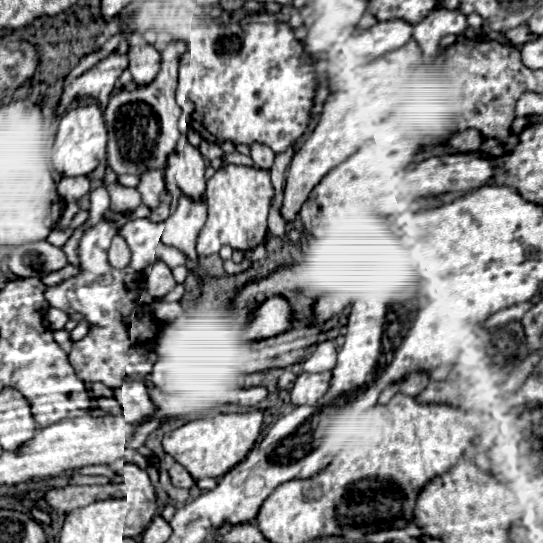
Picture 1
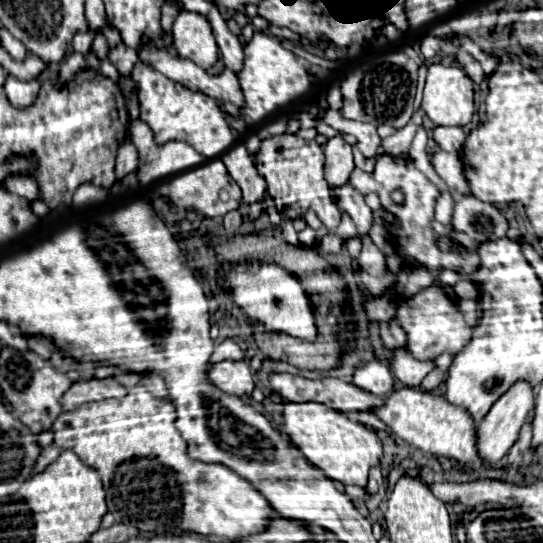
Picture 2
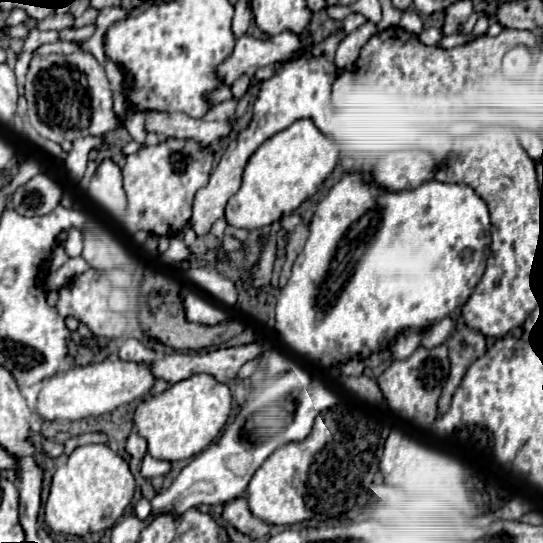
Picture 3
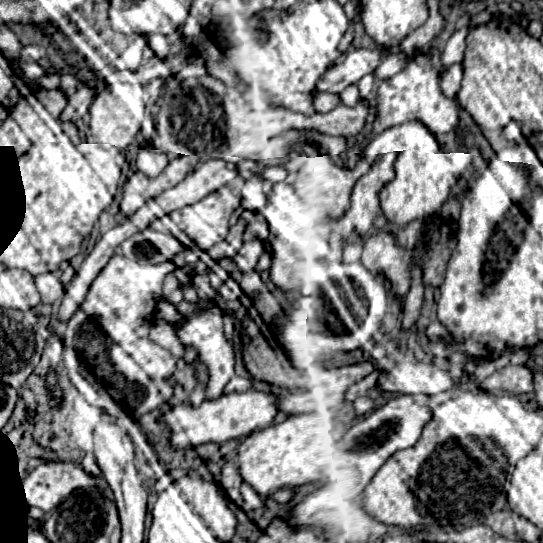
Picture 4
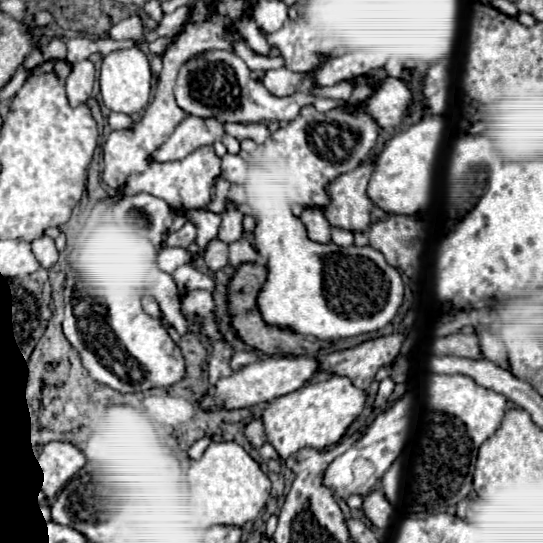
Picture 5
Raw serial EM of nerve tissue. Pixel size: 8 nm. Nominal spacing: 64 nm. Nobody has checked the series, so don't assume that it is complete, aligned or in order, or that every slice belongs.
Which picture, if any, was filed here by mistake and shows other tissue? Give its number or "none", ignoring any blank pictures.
none

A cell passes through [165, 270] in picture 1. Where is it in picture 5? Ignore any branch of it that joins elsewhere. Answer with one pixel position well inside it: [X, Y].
[242, 252]

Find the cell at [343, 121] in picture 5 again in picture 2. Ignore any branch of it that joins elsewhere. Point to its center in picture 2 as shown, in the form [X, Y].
[293, 168]

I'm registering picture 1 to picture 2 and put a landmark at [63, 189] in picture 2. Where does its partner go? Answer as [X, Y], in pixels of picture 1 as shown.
[497, 125]

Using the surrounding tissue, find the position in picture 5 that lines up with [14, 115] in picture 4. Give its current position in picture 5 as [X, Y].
[24, 87]

